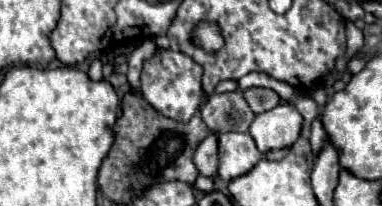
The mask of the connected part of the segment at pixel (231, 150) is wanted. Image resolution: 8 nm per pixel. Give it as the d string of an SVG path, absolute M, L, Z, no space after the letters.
M241 132L219 134L219 176L225 182L231 182L237 176L249 172L259 160L261 152L257 150L253 138Z

